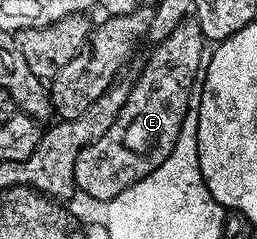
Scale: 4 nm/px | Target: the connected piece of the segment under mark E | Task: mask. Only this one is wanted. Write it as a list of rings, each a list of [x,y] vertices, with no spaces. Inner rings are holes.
[[[186,19],[171,31],[168,38],[152,48],[153,54],[146,59],[141,74],[136,74],[127,103],[123,103],[123,111],[119,111],[110,130],[79,151],[75,159],[74,186],[100,203],[108,203],[112,197],[155,171],[155,167],[171,155],[190,108],[189,98],[194,96],[195,82],[203,69],[207,42],[199,23],[195,19]]]

